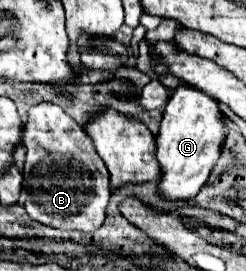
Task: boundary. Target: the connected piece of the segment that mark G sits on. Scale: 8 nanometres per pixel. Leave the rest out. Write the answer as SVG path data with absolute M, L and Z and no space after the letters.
M182 84L172 92L170 100L164 106L162 126L156 136L156 156L162 166L160 194L164 198L192 198L206 184L216 160L222 154L222 146L226 140L226 128L222 118L224 114L220 112L218 100L196 90L194 86Z

